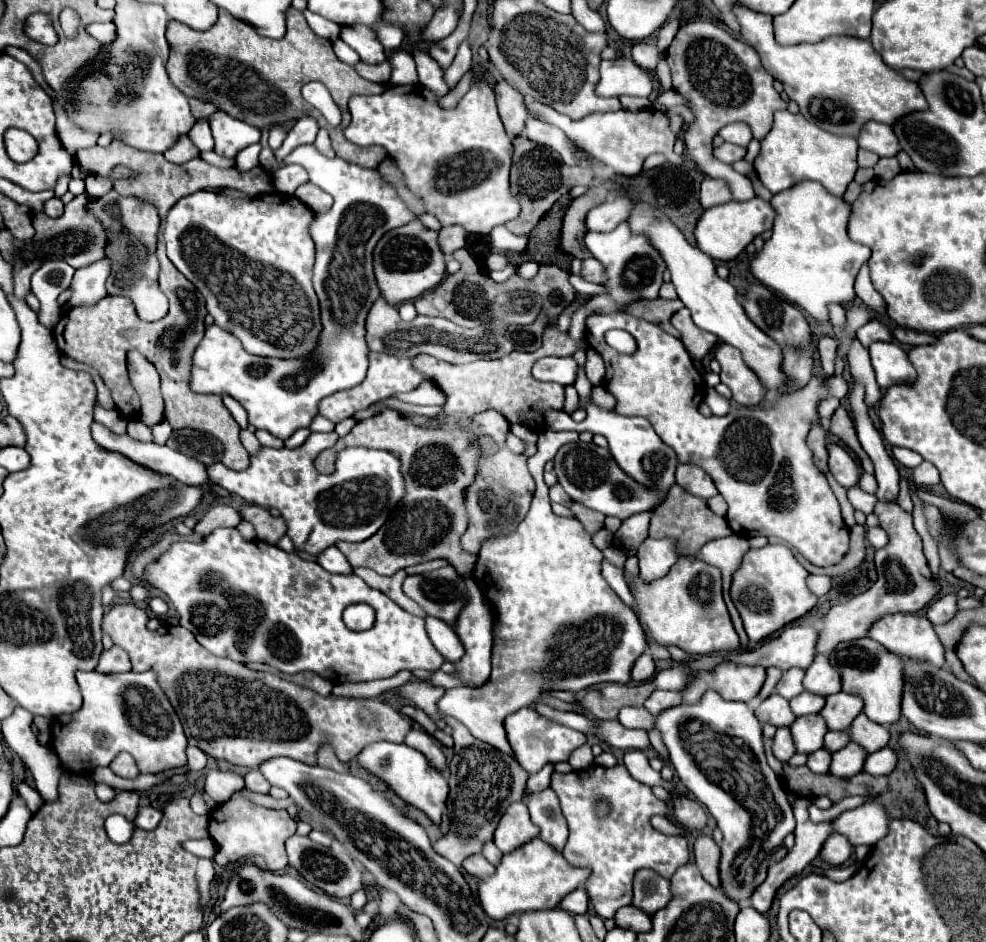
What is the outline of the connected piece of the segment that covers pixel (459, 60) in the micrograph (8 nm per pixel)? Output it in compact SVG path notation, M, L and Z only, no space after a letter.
M462 41L452 65L446 69L446 83L454 89L454 85L460 81L460 77L466 71L470 71L470 65L472 65L472 51L470 51L468 41Z

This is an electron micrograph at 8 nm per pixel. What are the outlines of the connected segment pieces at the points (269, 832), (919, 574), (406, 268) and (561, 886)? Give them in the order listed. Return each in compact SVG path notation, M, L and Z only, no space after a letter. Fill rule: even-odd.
M232 795L226 803L222 803L220 807L216 807L210 813L208 831L210 831L210 837L218 845L218 853L214 855L216 865L226 867L230 863L236 863L238 859L256 855L256 857L262 857L266 861L264 869L276 873L288 865L284 843L290 835L296 833L296 821L290 819L290 815L286 811L266 809L266 807L254 805L252 801L248 801L240 795Z
M882 501L876 503L874 515L880 521L880 527L888 533L888 545L874 553L878 581L866 593L860 593L852 597L850 601L832 607L826 613L822 621L822 629L818 631L818 643L816 643L818 655L828 655L836 647L836 643L864 637L868 627L882 615L900 613L900 611L916 613L924 609L934 599L934 595L940 591L940 583L930 573L926 557L922 553L922 539L914 531L912 515L902 511L896 503L882 503Z
M410 221L398 229L384 233L374 249L374 275L380 289L380 295L386 303L400 305L420 297L424 291L434 289L444 279L444 255L436 245L438 231L422 227L418 221Z
M536 837L528 841L528 845L504 855L496 865L496 873L478 881L478 903L494 921L502 921L508 915L526 909L554 909L560 899L574 891L586 877L588 869L576 869L568 865L562 853L552 851L552 847Z

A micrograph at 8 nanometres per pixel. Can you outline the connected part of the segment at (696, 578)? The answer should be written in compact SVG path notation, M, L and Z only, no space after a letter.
M680 557L666 577L652 583L642 583L640 577L636 577L634 585L640 619L646 623L656 643L676 645L694 655L736 651L740 647L740 639L722 599L722 575L718 567L704 563L700 557Z

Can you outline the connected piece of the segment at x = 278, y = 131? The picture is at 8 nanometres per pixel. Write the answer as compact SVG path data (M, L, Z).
M274 127L274 129L270 129L268 137L270 149L276 151L276 149L282 145L284 137L286 137L286 129L284 129L284 127Z

